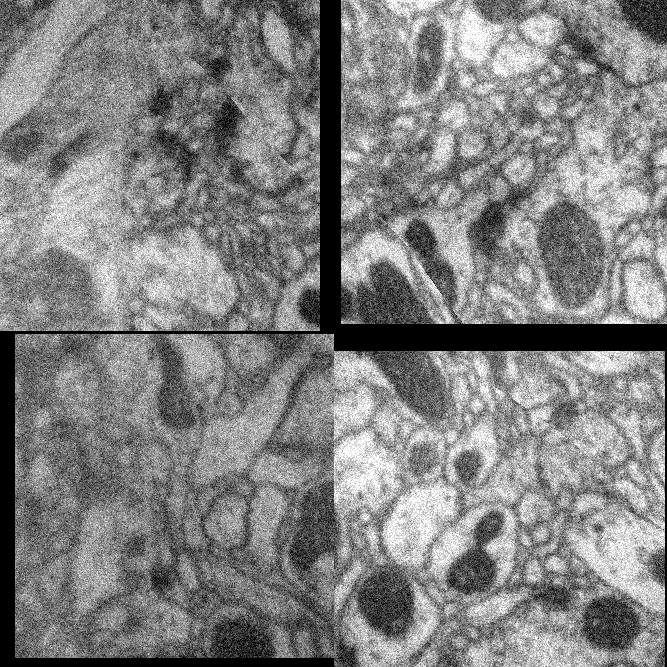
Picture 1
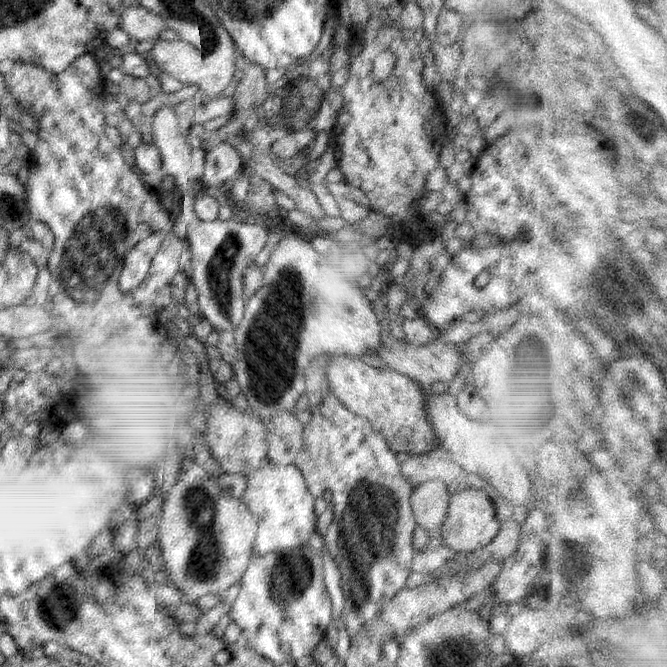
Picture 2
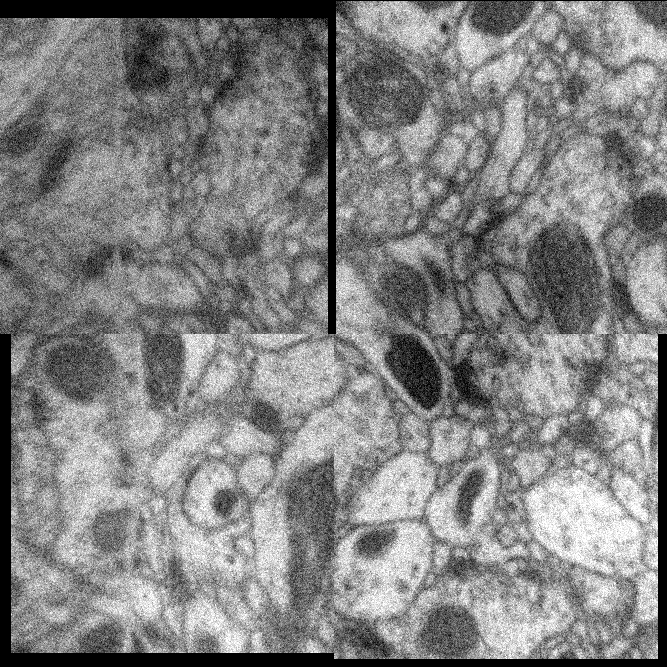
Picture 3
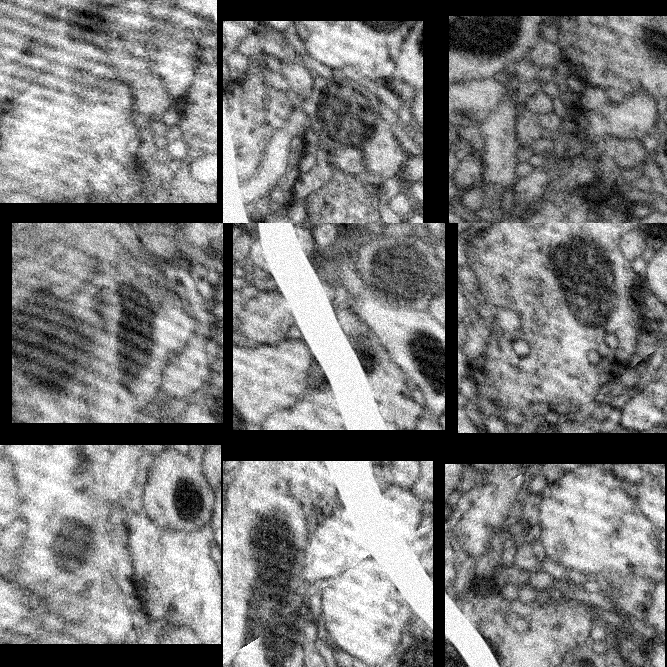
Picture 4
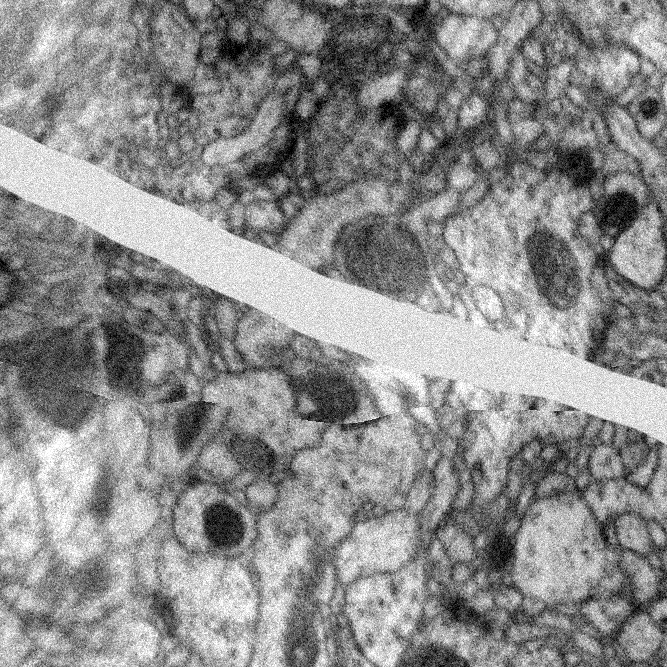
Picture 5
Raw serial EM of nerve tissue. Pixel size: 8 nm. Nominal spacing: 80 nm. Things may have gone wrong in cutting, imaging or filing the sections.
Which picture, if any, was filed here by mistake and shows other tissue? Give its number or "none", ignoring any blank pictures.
none

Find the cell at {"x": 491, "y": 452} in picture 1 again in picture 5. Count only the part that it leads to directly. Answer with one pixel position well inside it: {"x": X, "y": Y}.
{"x": 446, "y": 484}

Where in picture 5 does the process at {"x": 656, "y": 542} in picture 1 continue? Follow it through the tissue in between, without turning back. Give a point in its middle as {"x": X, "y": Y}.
{"x": 560, "y": 552}

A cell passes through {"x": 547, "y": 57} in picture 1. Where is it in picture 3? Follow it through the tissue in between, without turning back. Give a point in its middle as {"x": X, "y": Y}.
{"x": 498, "y": 78}

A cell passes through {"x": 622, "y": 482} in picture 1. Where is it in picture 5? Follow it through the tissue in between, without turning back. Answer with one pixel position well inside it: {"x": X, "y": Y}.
{"x": 632, "y": 532}

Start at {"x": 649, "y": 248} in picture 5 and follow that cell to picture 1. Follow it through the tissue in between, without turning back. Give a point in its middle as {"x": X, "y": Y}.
{"x": 644, "y": 293}

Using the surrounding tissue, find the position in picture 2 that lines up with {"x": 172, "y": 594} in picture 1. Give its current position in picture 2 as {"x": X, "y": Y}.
{"x": 525, "y": 604}

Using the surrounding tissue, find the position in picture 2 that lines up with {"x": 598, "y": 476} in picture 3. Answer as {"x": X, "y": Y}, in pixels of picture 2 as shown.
{"x": 45, "y": 443}

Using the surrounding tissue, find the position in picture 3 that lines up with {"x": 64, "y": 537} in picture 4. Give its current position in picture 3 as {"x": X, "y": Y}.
{"x": 99, "y": 524}

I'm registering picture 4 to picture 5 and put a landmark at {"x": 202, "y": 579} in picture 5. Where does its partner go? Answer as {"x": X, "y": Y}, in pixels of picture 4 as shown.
{"x": 166, "y": 558}

